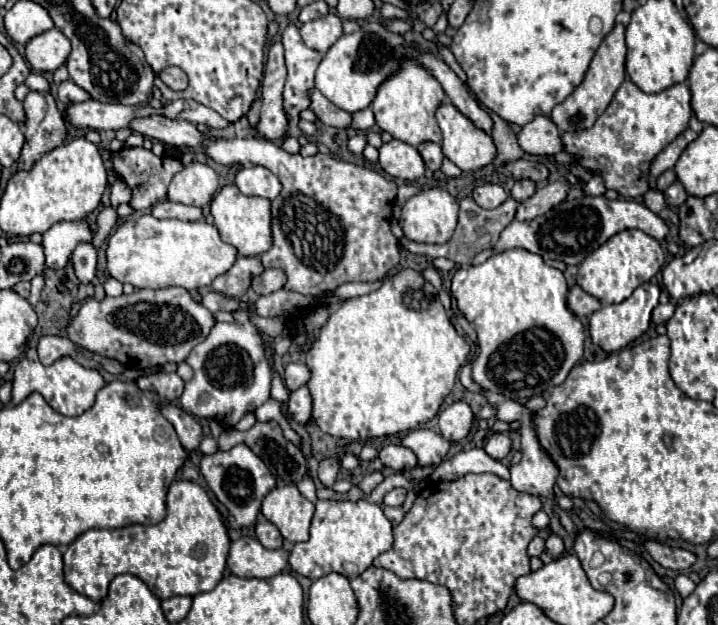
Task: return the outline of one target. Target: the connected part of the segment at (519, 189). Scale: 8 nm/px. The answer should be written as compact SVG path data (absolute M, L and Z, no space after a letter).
M520 179L520 181L514 183L514 187L512 187L510 193L512 193L514 199L524 201L524 199L528 199L530 195L534 195L534 191L536 191L536 183L534 183L532 179Z

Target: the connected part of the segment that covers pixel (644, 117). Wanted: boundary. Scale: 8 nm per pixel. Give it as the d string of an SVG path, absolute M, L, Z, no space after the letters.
M626 79L616 91L608 109L596 119L590 129L564 133L564 147L576 161L596 175L602 175L608 189L618 191L622 197L642 197L648 185L650 165L656 155L672 143L684 129L688 129L692 117L690 87L684 83L672 85L660 93L644 93L630 79Z

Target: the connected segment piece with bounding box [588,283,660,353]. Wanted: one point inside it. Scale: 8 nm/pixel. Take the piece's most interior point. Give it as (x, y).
(614, 326)

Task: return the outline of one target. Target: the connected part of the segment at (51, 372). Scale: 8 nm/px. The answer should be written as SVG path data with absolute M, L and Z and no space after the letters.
M28 349L18 361L12 380L12 405L20 405L30 393L40 393L52 409L62 415L82 415L94 405L98 389L104 385L102 375L96 369L86 369L70 357L58 359L54 365L44 367L38 359L36 349Z

